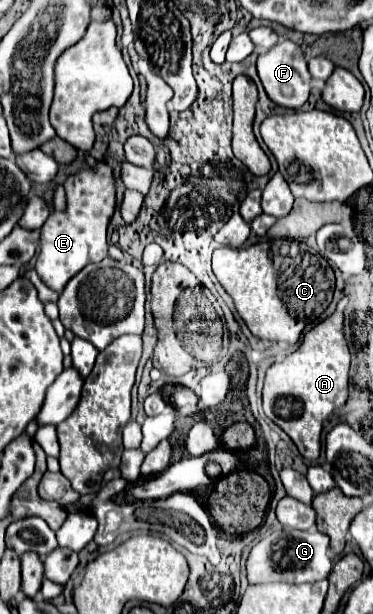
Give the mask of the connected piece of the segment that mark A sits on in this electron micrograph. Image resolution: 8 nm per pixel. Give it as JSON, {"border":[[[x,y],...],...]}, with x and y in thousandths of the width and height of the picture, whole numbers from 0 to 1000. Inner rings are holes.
{"border":[[[903,500],[893,513],[818,542],[818,552],[791,575],[716,601],[705,627],[705,669],[780,712],[802,738],[828,751],[855,744],[866,682],[930,653],[936,588],[941,578],[920,546],[920,503]]]}

